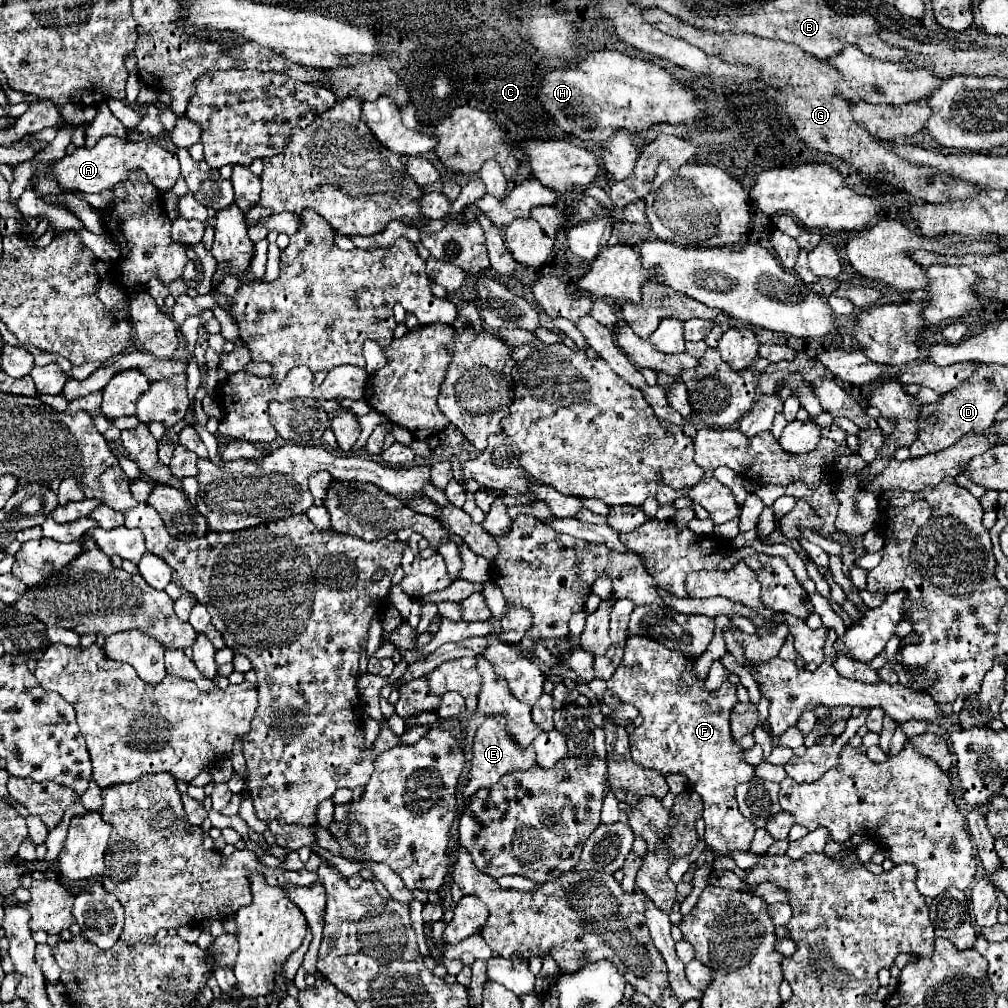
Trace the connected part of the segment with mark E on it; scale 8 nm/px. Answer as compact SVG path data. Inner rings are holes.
M487 717L483 725L477 729L475 741L473 741L473 759L471 759L471 771L467 775L467 787L463 789L463 797L469 799L473 797L481 787L493 787L503 775L511 771L527 771L535 765L535 755L533 747L527 747L521 751L513 739L509 739L505 727L501 727L501 719L497 717Z

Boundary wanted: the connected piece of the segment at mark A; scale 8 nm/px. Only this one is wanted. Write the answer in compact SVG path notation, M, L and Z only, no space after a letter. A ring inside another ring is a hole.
M103 137L93 149L79 147L75 149L73 155L65 155L59 163L51 163L47 167L47 179L55 181L61 189L73 189L81 193L101 193L113 187L113 183L125 179L125 175L129 175L129 171L133 169L145 171L149 181L161 191L171 189L181 173L177 155L163 147L157 147L153 141L133 143L133 141L121 141L117 137Z

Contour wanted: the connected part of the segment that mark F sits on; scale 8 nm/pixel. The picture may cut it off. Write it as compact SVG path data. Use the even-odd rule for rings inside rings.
M631 635L627 637L627 643L625 643L623 663L607 681L607 689L613 691L623 703L635 705L639 709L639 715L643 717L643 725L629 735L633 761L639 763L641 767L657 769L663 775L665 773L687 775L689 785L701 795L701 801L703 801L703 819L707 823L703 841L707 843L707 847L727 857L731 857L735 851L747 853L753 841L755 827L749 821L745 821L743 815L739 815L739 807L735 801L735 787L743 781L749 781L755 775L755 769L753 765L741 759L743 749L735 745L731 737L731 729L729 729L729 711L733 709L733 703L737 703L735 685L723 683L719 691L707 693L703 689L705 681L697 679L691 669L693 669L693 661L687 659L685 655L665 649L661 647L661 643L645 635Z

